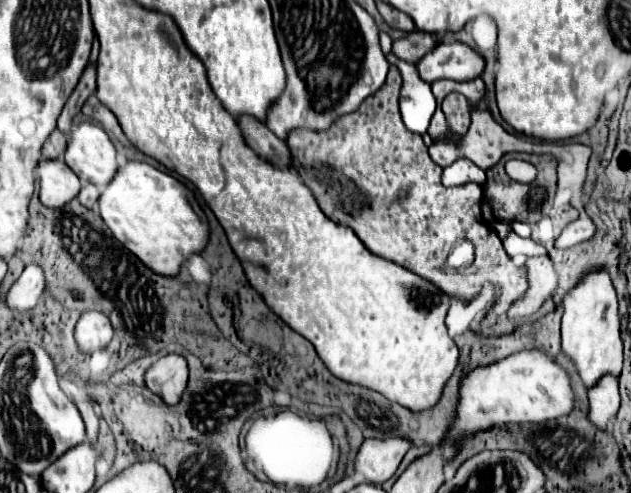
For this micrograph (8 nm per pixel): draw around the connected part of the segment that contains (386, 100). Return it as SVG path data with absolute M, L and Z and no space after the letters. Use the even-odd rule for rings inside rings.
M391 67L385 85L367 97L355 113L341 117L329 131L291 133L287 145L295 157L295 169L315 193L323 213L331 221L351 227L377 257L411 269L415 275L439 285L451 299L473 301L485 283L495 285L499 297L483 321L499 319L529 289L527 267L511 261L501 239L483 219L481 185L441 185L441 167L429 157L421 135L407 131L401 121L401 83L401 73ZM461 241L473 243L475 261L465 269L449 269L445 265L447 255Z

